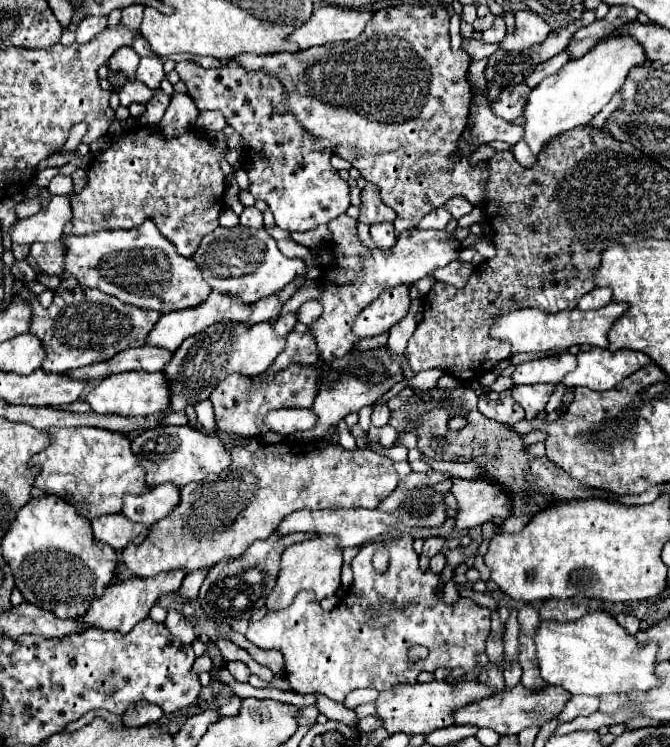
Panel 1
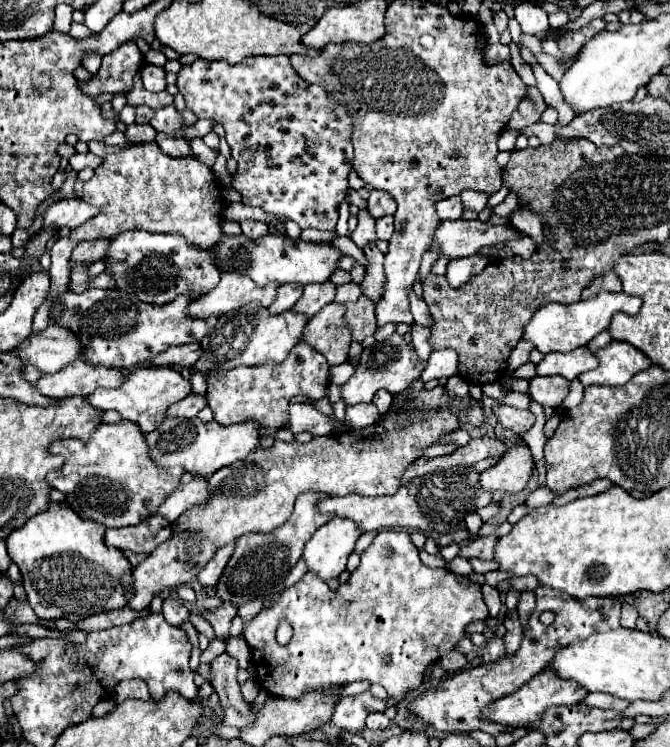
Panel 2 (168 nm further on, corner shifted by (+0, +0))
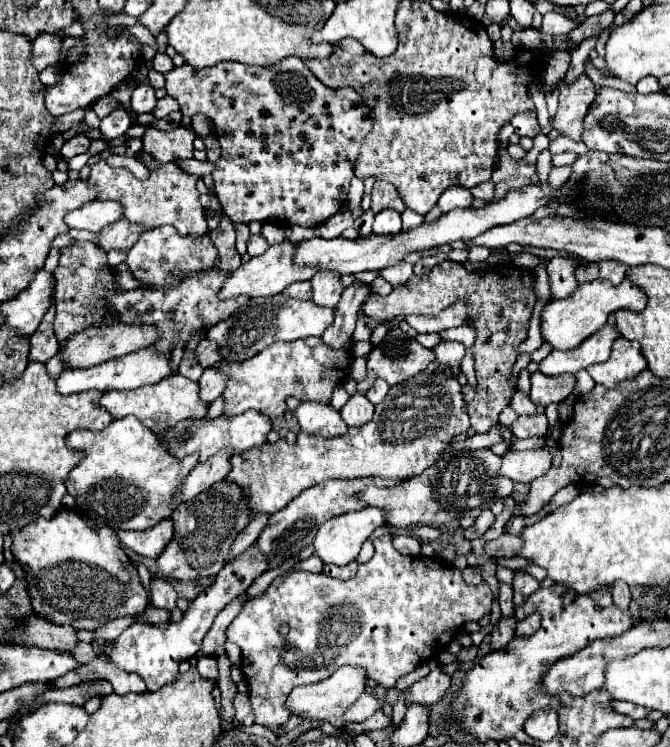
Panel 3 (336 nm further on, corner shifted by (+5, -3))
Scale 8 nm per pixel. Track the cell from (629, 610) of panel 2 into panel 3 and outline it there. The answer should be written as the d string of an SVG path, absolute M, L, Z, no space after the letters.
M617 582L617 584L611 588L611 594L613 594L613 602L615 602L615 606L619 606L619 610L627 612L627 610L629 610L629 602L631 602L629 586L627 586L625 582Z

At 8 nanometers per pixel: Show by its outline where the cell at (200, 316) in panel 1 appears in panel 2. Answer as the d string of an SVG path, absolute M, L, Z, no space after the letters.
M228 271L222 273L222 279L216 285L216 289L192 301L188 311L192 317L206 319L212 313L222 315L252 301L260 301L264 307L268 307L272 305L272 299L276 299L278 287L280 283L268 283L268 287L256 287L256 283L252 283L252 279L248 279L244 273Z

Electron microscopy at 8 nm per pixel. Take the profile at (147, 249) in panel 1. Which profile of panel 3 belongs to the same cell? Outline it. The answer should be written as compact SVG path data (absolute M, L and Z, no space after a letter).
M159 226L139 236L135 246L127 252L125 264L129 266L133 278L143 284L143 288L173 288L191 274L211 270L215 266L215 260L217 250L209 242L209 236L181 236L173 226Z

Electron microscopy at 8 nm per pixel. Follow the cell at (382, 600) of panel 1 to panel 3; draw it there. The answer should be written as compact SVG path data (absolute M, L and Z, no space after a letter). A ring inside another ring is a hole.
M391 534L373 542L375 554L369 562L359 564L351 580L329 578L327 574L313 574L297 570L283 578L273 580L271 586L259 596L243 604L237 618L227 628L227 640L241 648L241 672L249 688L255 722L275 730L275 726L289 720L291 714L283 710L289 692L301 684L321 682L341 666L361 666L367 678L373 678L383 688L393 688L395 682L413 672L419 662L427 662L447 650L449 642L457 636L463 624L479 620L491 612L493 594L483 582L471 586L463 580L461 572L451 566L435 564L425 556L405 556L395 550ZM289 624L289 634L281 636L279 626Z

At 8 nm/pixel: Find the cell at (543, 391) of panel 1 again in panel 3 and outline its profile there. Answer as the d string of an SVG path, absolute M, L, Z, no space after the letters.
M541 372L531 374L531 402L535 406L549 406L563 402L575 386L575 376L559 376L559 378L547 378Z

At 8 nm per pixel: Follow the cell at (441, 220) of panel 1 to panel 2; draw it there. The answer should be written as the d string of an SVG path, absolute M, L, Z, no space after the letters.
M456 195L456 197L448 197L440 203L436 203L436 213L438 217L444 221L444 219L460 219L462 217L462 199Z

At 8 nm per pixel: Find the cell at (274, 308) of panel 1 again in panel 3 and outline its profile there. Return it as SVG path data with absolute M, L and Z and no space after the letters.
M295 282L283 290L285 298L299 298L299 300L311 300L311 284L309 282Z

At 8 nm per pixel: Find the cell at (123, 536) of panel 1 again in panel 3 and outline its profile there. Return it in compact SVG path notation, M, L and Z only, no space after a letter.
M167 518L167 520L161 520L157 526L153 526L151 530L143 530L143 532L119 530L117 538L121 546L131 548L135 554L157 558L159 550L163 550L163 546L167 546L167 542L171 540L171 534L173 534L173 526L171 526L171 520Z

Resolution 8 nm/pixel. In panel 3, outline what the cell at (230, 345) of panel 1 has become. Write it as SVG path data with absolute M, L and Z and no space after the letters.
M281 294L271 296L271 298L253 298L247 304L243 304L239 310L229 320L223 320L215 324L209 332L207 338L217 342L219 352L225 360L247 360L259 354L263 348L275 344L275 342L291 342L299 338L309 338L309 336L321 336L323 330L331 324L333 318L333 308L321 308L313 304L311 300L283 300Z

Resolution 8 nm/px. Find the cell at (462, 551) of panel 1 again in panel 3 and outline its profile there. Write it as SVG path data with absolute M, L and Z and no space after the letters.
M501 534L499 538L485 542L485 554L491 558L509 558L509 556L513 556L515 550L519 550L519 546L521 546L519 536Z

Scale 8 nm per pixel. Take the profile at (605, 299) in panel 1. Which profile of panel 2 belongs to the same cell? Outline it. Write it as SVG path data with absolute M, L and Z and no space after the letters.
M608 271L604 275L598 275L592 285L588 285L584 291L582 291L582 299L590 299L594 297L598 291L622 291L622 283L620 283L620 277L614 273L614 271Z

